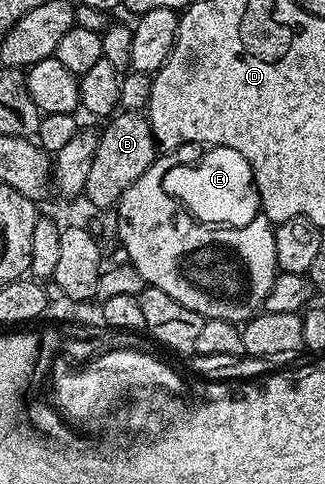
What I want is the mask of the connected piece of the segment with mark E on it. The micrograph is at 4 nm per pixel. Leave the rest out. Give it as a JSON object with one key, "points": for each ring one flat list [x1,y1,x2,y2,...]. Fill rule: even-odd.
{"points":[[209,147,198,162,180,163,168,169,163,190,176,199,196,221,205,225,246,227,260,213,260,193,253,180,249,161,234,148]]}

